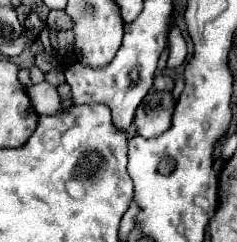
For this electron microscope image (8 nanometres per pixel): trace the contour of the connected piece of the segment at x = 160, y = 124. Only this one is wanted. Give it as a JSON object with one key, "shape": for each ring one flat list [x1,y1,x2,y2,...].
{"shape":[[151,91,135,111,135,127,141,137,157,137,171,125,175,101,171,93]]}

